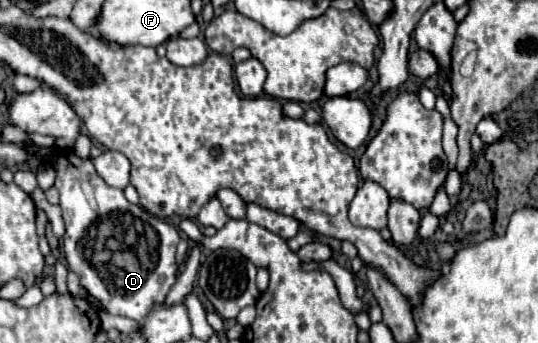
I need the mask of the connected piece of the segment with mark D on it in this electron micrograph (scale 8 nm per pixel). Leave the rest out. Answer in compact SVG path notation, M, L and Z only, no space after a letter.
M51 155L51 161L57 169L55 187L61 195L61 213L65 221L65 237L63 237L63 251L67 259L69 271L77 273L81 285L89 291L91 297L99 299L103 307L111 315L129 317L135 321L143 321L153 305L163 303L167 291L175 283L177 277L177 263L175 263L175 249L179 243L179 231L165 223L159 217L149 215L143 207L133 205L125 199L121 189L113 189L99 175L95 175L95 167L91 159L79 159L77 155Z

